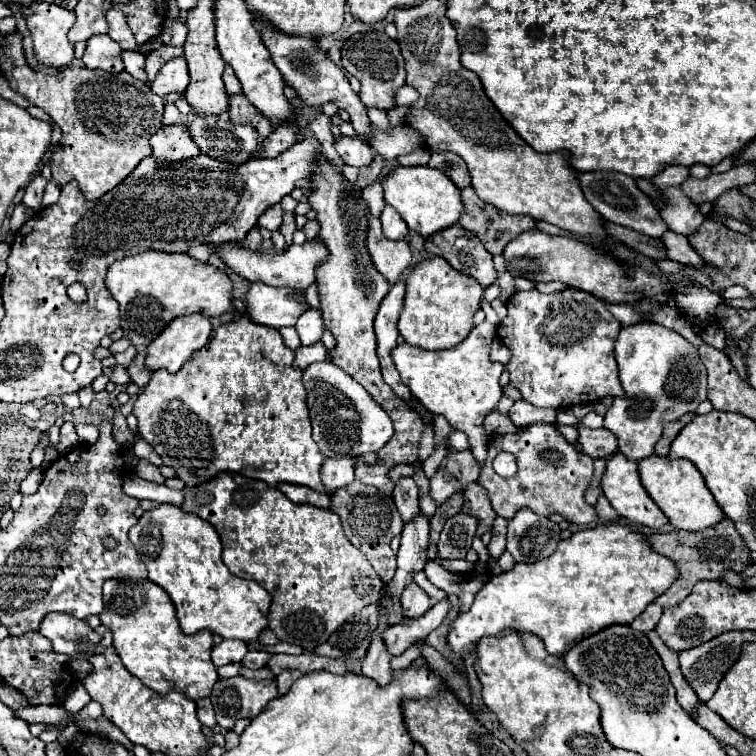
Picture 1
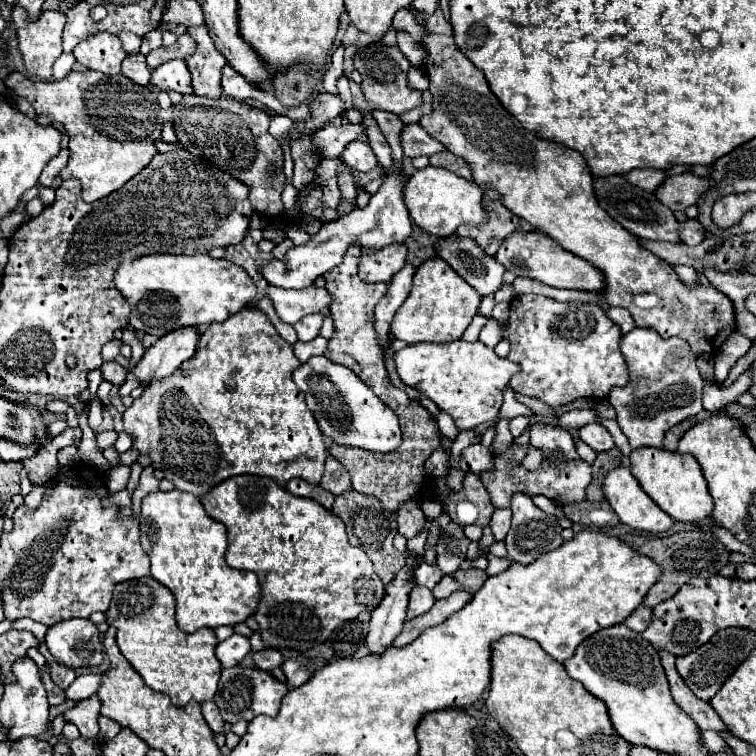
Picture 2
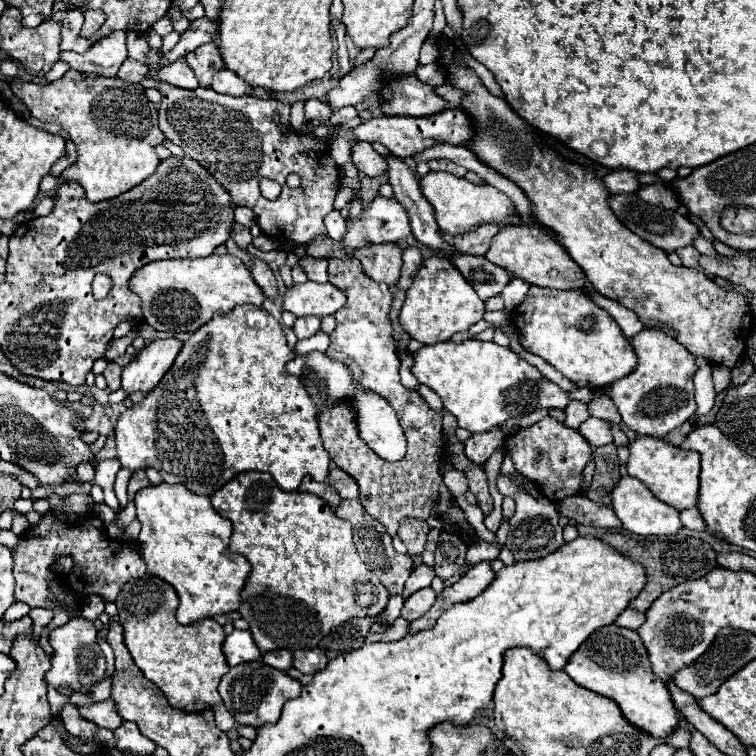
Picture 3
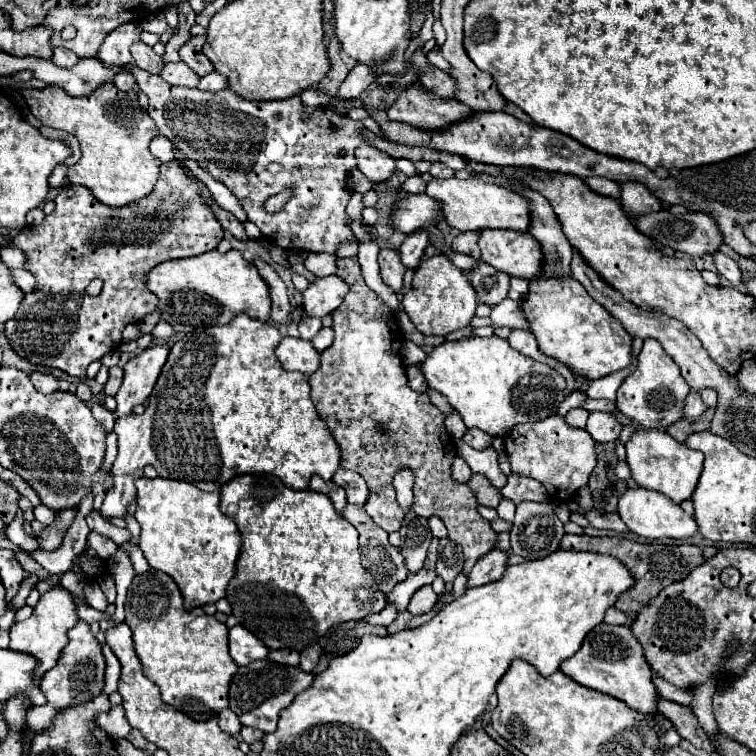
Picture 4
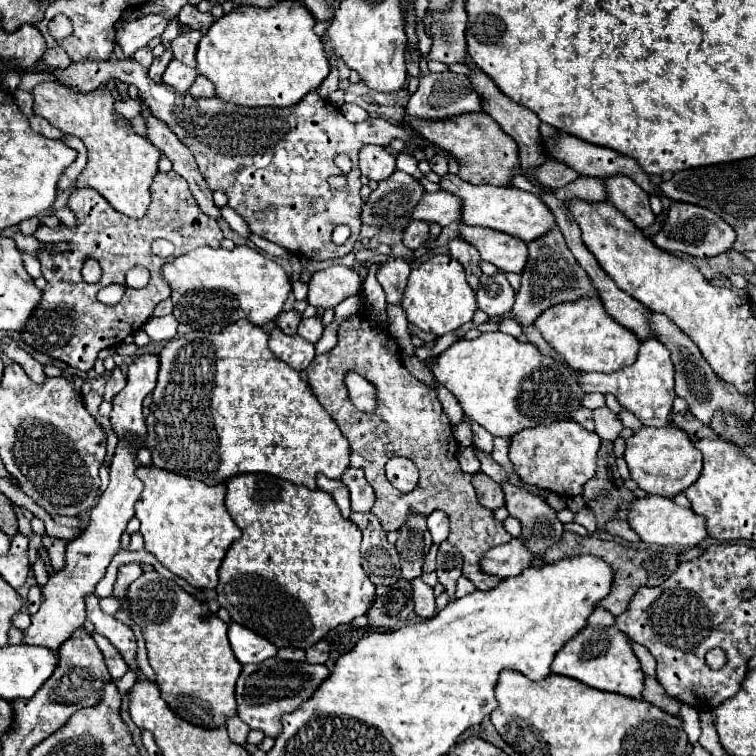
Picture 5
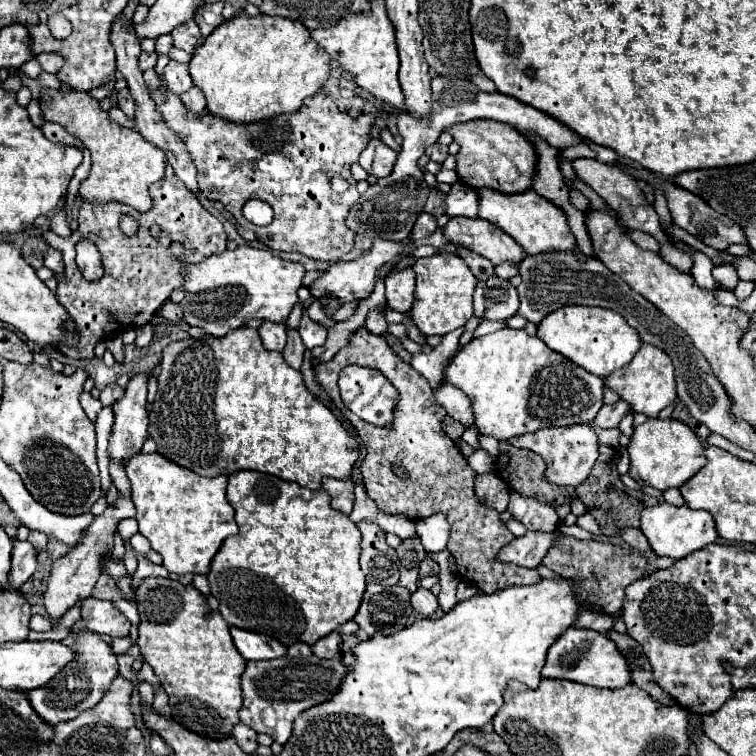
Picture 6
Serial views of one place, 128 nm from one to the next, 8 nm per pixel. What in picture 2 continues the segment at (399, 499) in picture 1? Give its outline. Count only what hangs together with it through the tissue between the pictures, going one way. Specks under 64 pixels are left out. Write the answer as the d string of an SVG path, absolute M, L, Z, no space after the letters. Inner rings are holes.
M408 500L408 504L404 504L404 508L396 512L396 516L398 516L398 532L406 538L414 538L424 528L426 522L420 504L412 504L412 500Z

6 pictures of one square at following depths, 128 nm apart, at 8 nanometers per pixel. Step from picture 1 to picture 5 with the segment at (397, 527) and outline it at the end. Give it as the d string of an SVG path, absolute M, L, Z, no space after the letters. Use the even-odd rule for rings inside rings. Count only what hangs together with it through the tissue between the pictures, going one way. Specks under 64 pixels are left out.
M352 512L350 520L362 532L362 568L368 578L376 586L396 584L400 580L400 558L396 548L386 540L386 532L382 530L376 516L372 516L370 512Z

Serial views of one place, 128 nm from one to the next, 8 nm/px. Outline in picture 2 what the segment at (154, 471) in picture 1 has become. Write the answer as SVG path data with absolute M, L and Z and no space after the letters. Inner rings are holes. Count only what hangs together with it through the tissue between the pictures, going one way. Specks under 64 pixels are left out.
M146 466L142 470L142 474L140 474L140 484L134 490L134 504L132 504L134 518L140 518L140 502L142 502L142 498L152 494L152 492L158 492L158 486L160 486L160 480L154 476L154 468Z

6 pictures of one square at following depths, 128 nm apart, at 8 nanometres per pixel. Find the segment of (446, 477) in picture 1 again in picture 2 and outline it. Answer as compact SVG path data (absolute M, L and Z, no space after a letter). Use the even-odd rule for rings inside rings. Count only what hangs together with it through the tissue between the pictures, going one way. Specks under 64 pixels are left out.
M474 444L462 450L460 460L458 460L458 468L462 472L474 472L480 474L488 468L492 468L492 452L490 448L482 446L482 444ZM428 498L428 500L422 500L422 510L424 510L424 514L426 514L426 518L428 520L434 520L434 518L438 518L440 516L440 512L442 512L442 508L440 508L440 502L436 500L436 498Z

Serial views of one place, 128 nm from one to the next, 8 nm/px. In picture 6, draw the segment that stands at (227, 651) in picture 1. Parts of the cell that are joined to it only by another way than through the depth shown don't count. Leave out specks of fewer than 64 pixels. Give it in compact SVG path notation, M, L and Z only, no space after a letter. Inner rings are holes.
M230 628L230 634L232 634L236 650L242 654L242 658L246 662L250 662L250 660L272 660L272 658L280 658L286 654L286 648L278 640L272 640L264 634L248 632L242 628Z

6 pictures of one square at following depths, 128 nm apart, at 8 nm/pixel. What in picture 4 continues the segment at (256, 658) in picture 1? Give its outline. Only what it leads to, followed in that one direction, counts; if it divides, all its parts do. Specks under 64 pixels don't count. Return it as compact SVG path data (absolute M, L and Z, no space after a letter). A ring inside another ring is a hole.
M272 650L270 654L268 654L268 658L270 660L274 660L274 662L278 662L278 664L288 664L288 666L298 666L298 652L296 650Z

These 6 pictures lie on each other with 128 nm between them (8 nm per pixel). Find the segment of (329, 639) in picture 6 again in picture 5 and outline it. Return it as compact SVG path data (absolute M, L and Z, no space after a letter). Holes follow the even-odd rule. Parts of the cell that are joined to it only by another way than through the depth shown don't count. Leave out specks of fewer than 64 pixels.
M320 640L318 644L314 644L306 650L308 664L324 664L326 660L328 660L328 642L326 640Z

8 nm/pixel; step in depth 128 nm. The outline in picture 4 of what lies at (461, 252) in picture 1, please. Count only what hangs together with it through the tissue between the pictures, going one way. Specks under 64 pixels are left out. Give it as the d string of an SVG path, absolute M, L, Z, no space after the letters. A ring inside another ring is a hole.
M478 262L476 268L468 270L468 280L474 286L480 302L490 304L490 306L502 302L508 294L508 286L510 286L508 274L492 268L484 262Z

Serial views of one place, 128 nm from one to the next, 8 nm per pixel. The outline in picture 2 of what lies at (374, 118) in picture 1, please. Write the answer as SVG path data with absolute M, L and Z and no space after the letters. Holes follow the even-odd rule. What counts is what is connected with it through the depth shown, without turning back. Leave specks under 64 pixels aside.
M372 112L372 114L378 122L378 128L382 130L384 138L388 140L388 144L392 148L392 158L396 160L396 164L392 164L392 168L394 168L392 176L384 178L380 190L370 198L370 204L366 208L362 208L362 210L356 208L336 222L322 224L320 232L314 234L306 244L290 248L282 260L270 260L268 264L260 266L258 272L262 274L262 278L266 278L268 284L278 286L278 288L308 288L314 284L314 280L318 276L322 276L324 272L328 272L330 268L334 268L342 262L342 256L350 244L358 242L362 248L382 248L382 246L388 246L394 242L404 242L412 234L412 222L410 222L406 206L402 202L402 184L400 184L400 176L398 176L398 166L402 166L402 158L404 158L400 138L398 138L398 134L402 130L402 120L388 112Z

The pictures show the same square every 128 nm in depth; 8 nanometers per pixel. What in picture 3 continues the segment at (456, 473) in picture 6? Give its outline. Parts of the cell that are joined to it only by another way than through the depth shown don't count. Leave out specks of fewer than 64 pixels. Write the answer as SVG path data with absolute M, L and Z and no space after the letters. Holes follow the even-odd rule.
M354 256L344 258L330 258L328 264L328 282L334 284L338 290L346 294L346 304L334 314L336 316L336 330L330 334L330 346L326 356L338 360L350 368L354 380L362 384L366 390L372 390L386 398L390 406L396 410L402 430L408 440L406 458L398 462L386 462L378 458L364 440L360 440L356 430L356 420L352 410L346 404L332 402L330 408L320 412L320 434L324 440L324 448L330 454L332 462L348 472L360 490L360 504L366 512L380 520L390 536L396 536L398 524L404 518L420 518L426 520L430 516L448 518L462 530L466 540L476 538L474 528L468 524L466 514L456 506L454 500L440 500L442 488L442 472L440 472L440 458L444 456L444 440L442 440L442 416L434 412L426 400L412 390L406 390L400 384L400 358L398 348L392 338L390 326L390 304L392 292L386 284L378 284L370 280L362 272L362 264Z

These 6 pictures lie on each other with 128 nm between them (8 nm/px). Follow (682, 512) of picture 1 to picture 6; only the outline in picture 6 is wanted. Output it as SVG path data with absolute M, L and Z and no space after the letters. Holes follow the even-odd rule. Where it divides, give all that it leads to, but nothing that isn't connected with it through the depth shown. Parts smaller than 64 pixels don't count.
M650 418L644 424L636 426L628 444L628 454L630 454L630 476L638 484L642 484L644 480L646 486L658 490L680 488L706 464L702 440L684 422L672 418L668 420Z

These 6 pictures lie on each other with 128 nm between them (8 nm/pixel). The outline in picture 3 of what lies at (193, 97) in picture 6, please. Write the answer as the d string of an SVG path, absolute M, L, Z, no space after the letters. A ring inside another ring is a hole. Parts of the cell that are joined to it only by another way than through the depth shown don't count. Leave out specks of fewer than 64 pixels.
M224 68L214 76L212 82L212 90L220 92L220 94L230 94L230 96L246 96L252 94L254 88L250 84L246 84L244 80L240 80L240 76L236 76L232 70Z

